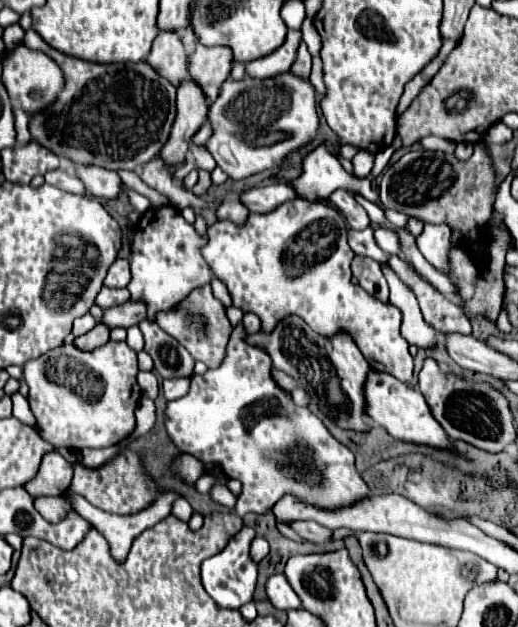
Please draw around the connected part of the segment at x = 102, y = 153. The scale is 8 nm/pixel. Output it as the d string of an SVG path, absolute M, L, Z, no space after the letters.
M33 30L25 32L23 42L29 50L49 54L65 74L65 86L53 106L29 116L29 132L35 142L71 162L107 170L137 170L159 154L175 118L175 86L151 70L145 60L137 64L83 62L53 50Z

